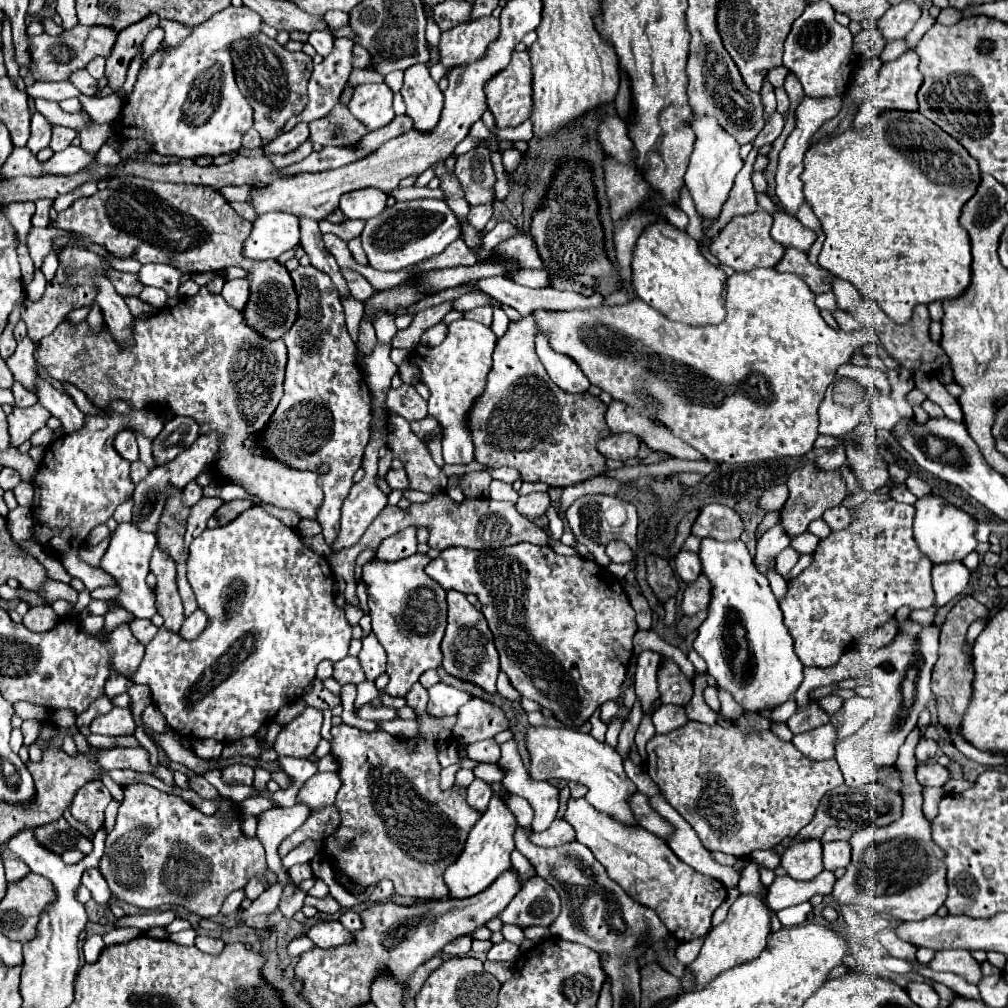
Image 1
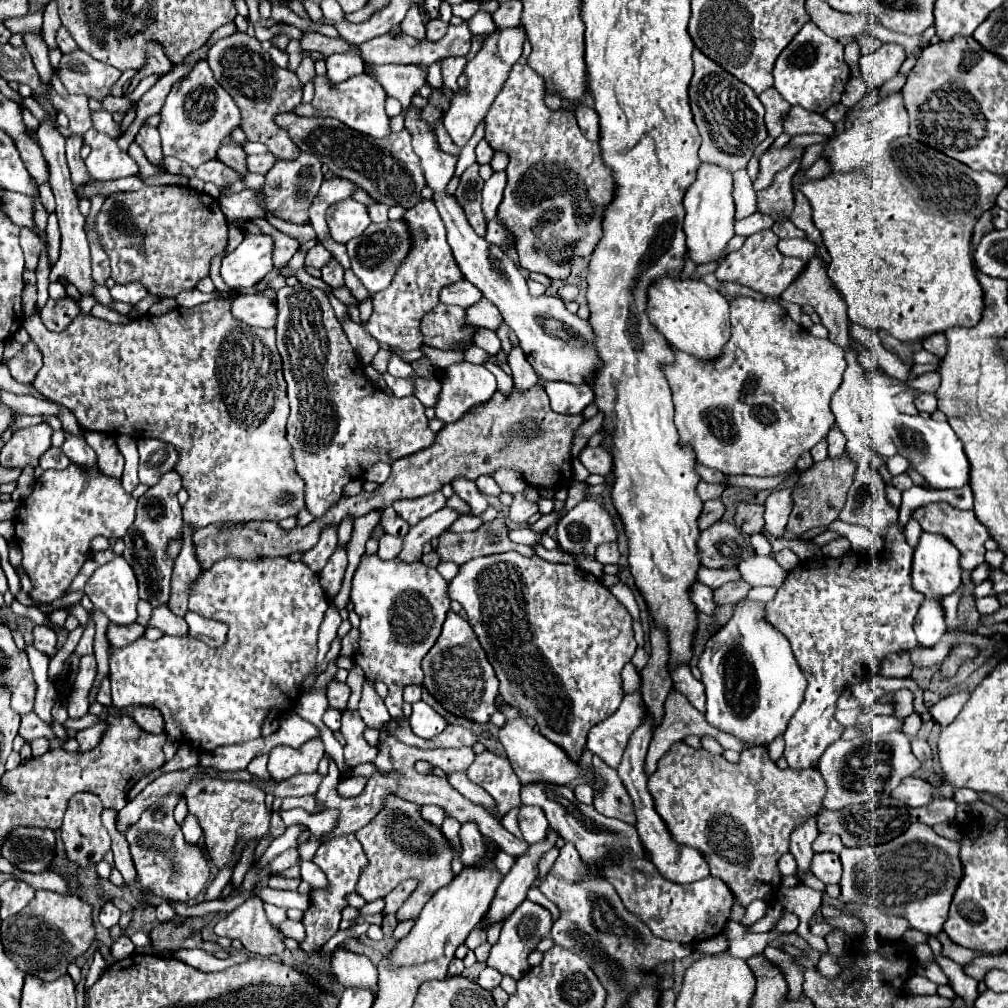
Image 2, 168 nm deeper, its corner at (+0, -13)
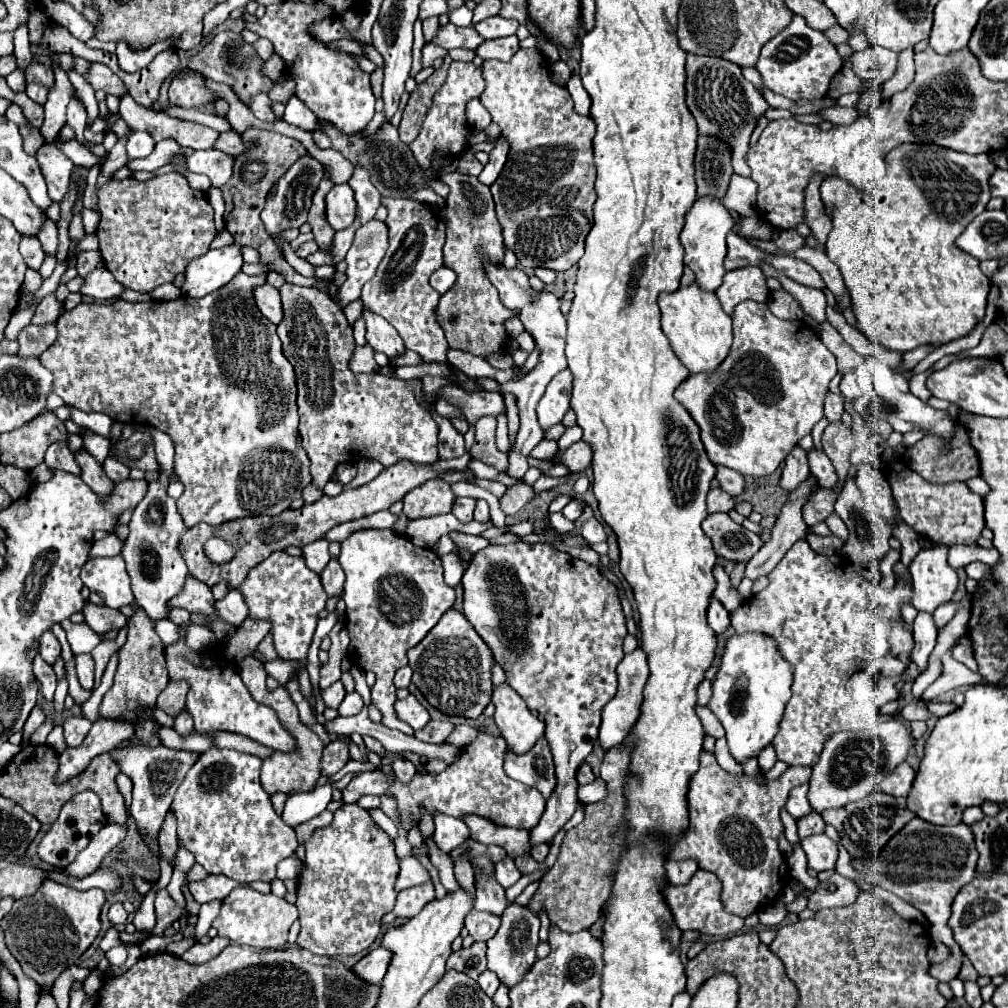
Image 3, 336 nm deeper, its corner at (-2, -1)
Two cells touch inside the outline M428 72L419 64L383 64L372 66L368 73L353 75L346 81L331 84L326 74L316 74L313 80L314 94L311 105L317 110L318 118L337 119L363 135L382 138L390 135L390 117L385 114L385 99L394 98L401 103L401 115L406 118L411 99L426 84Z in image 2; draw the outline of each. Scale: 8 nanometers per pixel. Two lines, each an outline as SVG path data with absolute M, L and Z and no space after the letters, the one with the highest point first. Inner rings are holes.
M383 64L368 72L385 91L388 98L401 103L401 115L406 118L411 99L426 84L428 72L419 64Z
M368 73L358 74L338 84L331 84L326 74L316 74L313 85L315 95L311 105L317 110L314 117L337 119L337 122L345 124L349 129L373 138L382 138L392 133L390 117L385 114L385 99L388 96L373 76L369 76Z

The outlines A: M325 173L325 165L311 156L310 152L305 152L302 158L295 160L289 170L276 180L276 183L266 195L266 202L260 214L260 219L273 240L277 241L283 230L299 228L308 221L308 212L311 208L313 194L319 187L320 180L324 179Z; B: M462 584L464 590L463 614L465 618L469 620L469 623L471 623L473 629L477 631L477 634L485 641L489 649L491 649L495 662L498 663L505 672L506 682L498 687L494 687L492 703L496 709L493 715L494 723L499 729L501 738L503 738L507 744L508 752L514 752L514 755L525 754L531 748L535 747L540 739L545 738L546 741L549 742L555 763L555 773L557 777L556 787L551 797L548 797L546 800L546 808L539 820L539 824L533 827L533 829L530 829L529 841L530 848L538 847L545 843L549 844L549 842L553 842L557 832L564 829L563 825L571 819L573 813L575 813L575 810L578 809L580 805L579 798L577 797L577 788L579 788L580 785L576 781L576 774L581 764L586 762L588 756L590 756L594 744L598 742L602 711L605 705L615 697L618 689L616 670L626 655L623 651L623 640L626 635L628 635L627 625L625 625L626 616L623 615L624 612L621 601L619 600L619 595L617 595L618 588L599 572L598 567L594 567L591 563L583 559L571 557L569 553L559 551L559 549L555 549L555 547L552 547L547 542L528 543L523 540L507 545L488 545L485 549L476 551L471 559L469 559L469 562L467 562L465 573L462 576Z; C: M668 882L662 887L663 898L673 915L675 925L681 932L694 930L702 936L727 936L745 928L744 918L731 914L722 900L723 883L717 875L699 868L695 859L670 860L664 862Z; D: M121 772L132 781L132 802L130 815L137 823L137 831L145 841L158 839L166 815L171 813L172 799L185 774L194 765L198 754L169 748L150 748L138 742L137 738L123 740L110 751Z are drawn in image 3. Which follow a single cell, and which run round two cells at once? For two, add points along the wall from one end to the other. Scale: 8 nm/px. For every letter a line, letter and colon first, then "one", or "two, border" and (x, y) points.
A: one
B: two, border (505, 682), (541, 719), (544, 737)
C: two, border (700, 868), (682, 885), (668, 882)
D: one

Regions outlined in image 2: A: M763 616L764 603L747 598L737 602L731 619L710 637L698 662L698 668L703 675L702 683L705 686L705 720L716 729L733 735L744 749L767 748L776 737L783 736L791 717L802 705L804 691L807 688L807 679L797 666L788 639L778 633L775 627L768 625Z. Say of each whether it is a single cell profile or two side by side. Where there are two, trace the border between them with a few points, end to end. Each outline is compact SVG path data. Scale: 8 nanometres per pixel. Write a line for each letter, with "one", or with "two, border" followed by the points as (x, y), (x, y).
A: one

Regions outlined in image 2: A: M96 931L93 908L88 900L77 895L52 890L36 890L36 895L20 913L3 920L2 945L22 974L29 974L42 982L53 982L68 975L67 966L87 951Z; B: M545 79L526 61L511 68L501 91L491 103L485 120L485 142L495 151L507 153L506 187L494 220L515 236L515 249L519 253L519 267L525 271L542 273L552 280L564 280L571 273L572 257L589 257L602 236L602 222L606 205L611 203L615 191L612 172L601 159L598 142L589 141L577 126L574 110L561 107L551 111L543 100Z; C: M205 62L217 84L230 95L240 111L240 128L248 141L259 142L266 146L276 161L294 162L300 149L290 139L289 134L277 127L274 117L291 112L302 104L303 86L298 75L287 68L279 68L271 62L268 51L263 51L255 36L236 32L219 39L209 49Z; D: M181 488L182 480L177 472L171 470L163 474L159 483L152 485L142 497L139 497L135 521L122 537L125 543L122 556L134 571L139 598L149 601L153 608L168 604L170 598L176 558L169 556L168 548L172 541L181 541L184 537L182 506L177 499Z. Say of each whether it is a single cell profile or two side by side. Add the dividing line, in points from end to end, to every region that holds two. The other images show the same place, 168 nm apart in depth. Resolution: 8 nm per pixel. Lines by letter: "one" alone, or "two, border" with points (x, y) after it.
A: one
B: one
C: one
D: one

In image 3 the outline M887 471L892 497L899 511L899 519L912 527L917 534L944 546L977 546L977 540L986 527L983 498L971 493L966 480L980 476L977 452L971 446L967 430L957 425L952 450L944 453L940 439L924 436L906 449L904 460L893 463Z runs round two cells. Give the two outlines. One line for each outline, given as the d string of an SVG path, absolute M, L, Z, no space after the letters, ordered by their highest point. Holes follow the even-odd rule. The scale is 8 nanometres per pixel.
M957 425L955 438L952 440L952 450L944 453L940 439L934 436L924 436L920 441L906 449L904 461L912 471L927 480L928 483L944 485L944 483L966 482L967 479L980 476L980 465L977 452L971 446L967 430Z
M906 461L893 463L887 471L887 479L892 489L892 497L899 511L899 519L912 527L917 534L926 536L931 542L944 543L944 546L977 546L977 540L986 527L983 498L971 493L966 482L928 483L917 472L907 466Z

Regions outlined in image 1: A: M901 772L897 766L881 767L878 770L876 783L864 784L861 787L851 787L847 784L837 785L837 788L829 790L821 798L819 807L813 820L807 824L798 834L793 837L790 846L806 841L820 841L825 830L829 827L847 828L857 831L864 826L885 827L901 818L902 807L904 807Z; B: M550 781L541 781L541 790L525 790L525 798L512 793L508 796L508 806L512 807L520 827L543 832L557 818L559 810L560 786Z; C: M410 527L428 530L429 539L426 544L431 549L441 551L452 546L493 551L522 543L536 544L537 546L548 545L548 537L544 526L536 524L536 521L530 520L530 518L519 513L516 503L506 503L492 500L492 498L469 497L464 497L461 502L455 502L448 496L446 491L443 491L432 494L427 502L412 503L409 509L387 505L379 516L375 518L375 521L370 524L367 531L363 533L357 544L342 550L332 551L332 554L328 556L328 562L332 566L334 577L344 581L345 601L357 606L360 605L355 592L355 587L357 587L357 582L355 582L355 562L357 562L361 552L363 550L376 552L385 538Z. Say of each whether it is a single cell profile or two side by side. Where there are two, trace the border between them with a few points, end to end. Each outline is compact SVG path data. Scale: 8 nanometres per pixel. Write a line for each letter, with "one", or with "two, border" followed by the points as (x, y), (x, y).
A: two, border (876, 783), (889, 789), (902, 797)
B: two, border (526, 798), (533, 811), (531, 827)
C: one

